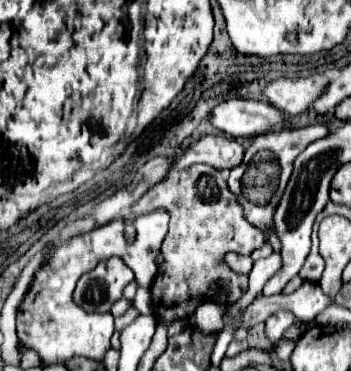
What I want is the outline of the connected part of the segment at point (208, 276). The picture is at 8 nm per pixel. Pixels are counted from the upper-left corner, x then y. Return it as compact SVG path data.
M195 164L185 170L173 170L169 176L147 190L143 198L133 204L131 214L125 216L127 228L133 228L133 216L141 212L149 212L153 208L167 208L171 214L169 234L161 246L161 254L165 256L155 282L151 286L153 302L157 306L159 318L187 318L197 302L211 300L221 288L227 288L229 298L243 296L243 284L247 290L247 276L231 272L221 264L225 252L233 250L239 254L251 254L255 248L265 244L265 238L257 228L241 216L241 206L233 196L229 196L225 176L221 170L215 170L207 164Z

